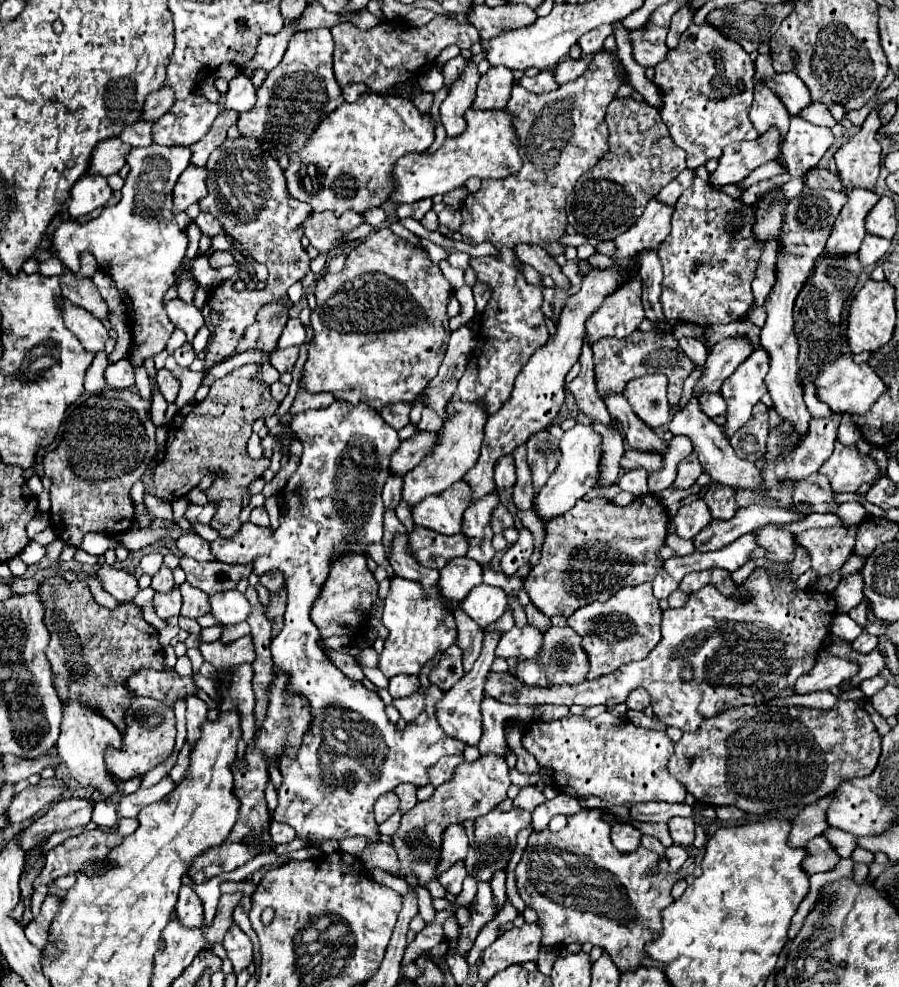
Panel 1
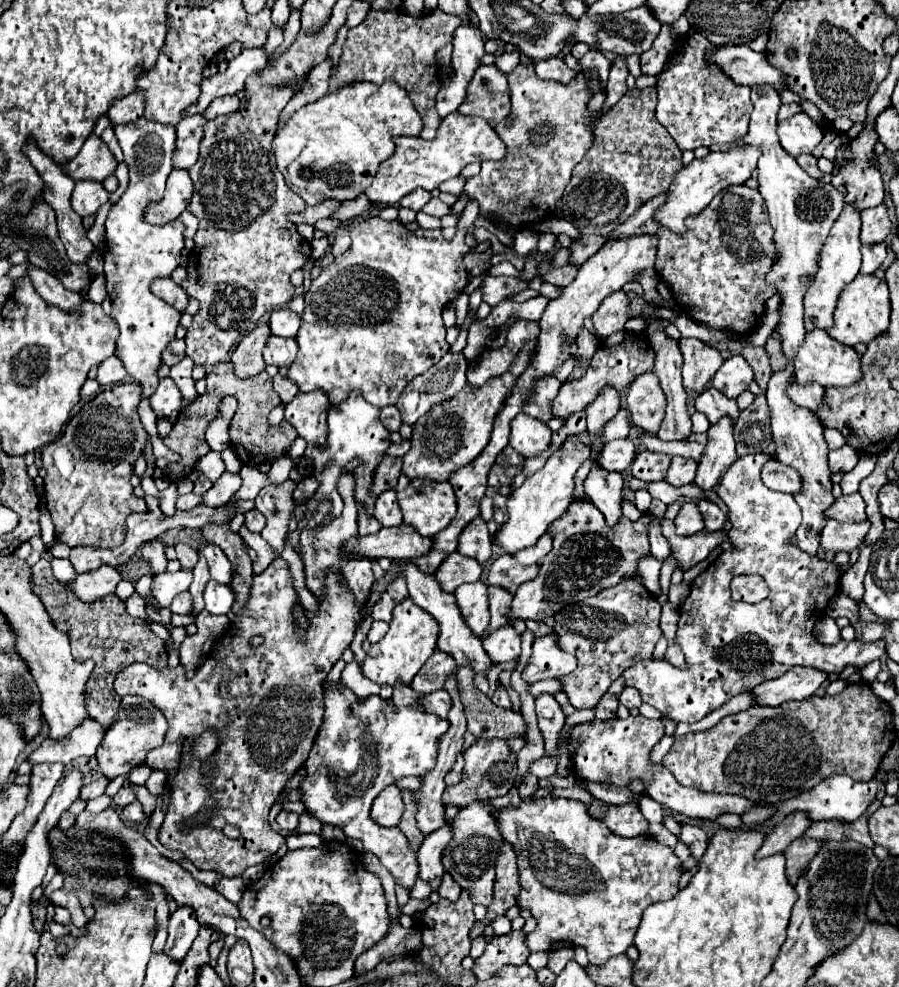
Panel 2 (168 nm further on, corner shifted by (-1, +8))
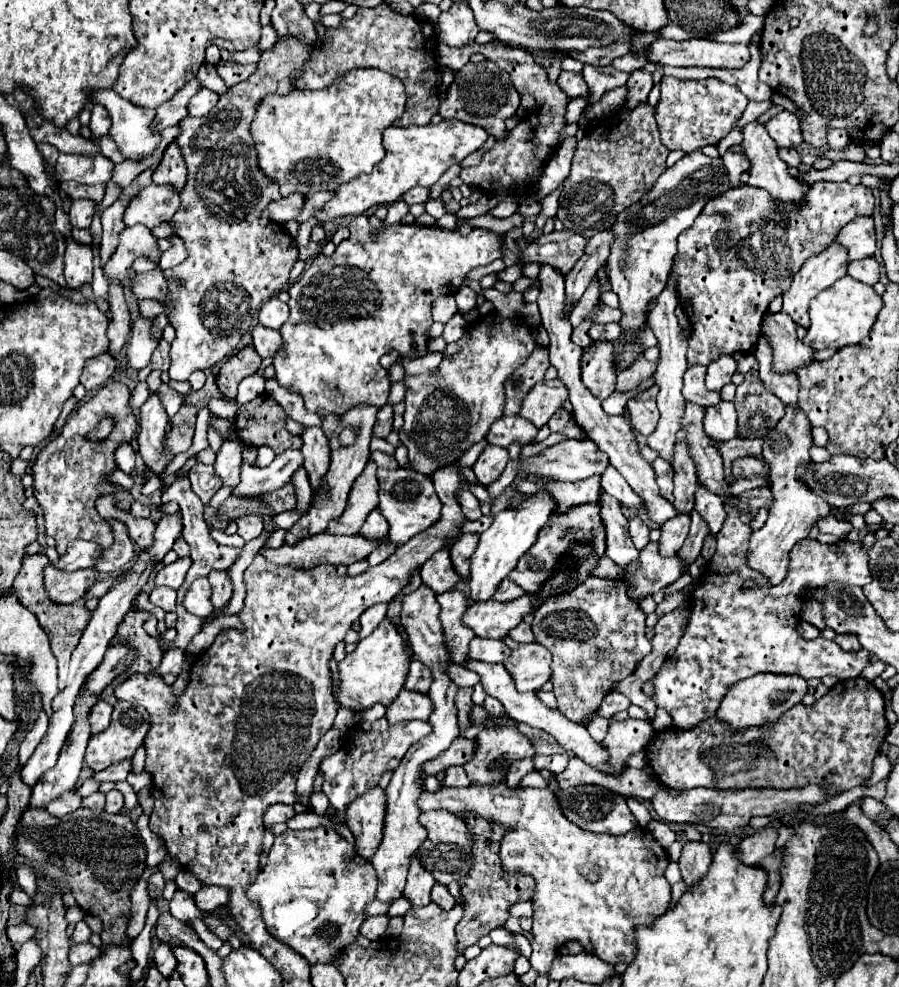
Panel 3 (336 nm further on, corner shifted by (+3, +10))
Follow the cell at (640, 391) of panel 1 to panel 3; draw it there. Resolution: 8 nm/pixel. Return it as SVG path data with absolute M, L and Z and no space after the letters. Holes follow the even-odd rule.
M651 386L651 388L635 394L627 402L631 426L643 436L649 436L657 428L657 422L659 422L659 410L657 410L657 402L655 402L657 394L659 394L659 388Z

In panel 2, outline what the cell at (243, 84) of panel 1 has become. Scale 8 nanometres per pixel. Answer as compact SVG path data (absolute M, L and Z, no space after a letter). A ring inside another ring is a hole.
M225 96L225 98L217 98L215 102L211 102L211 106L203 112L203 116L207 120L211 120L211 118L217 118L221 114L231 114L235 110L239 110L239 98L237 96Z

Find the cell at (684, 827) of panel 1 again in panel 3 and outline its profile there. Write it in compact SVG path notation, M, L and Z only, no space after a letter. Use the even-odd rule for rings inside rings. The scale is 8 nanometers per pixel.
M687 842L683 846L679 868L687 886L695 884L707 872L709 864L711 864L711 852L705 842Z

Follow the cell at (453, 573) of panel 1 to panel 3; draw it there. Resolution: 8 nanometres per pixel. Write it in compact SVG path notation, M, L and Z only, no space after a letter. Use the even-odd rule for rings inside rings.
M447 548L443 552L435 552L435 556L431 556L431 560L427 560L427 564L423 564L421 580L435 594L443 594L443 592L455 588L455 584L461 580L461 576L455 572Z

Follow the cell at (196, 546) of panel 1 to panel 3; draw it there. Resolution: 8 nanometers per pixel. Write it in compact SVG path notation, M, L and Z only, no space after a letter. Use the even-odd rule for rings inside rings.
M215 570L207 578L209 578L211 588L213 588L211 602L215 604L215 610L219 610L219 608L223 608L229 602L231 594L233 594L233 584L231 584L229 572L227 570Z

